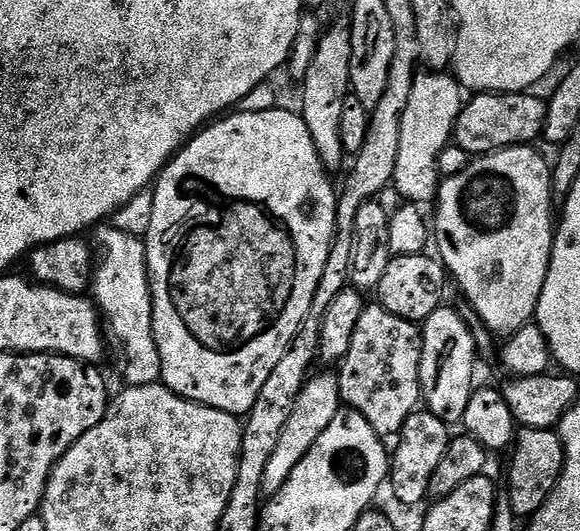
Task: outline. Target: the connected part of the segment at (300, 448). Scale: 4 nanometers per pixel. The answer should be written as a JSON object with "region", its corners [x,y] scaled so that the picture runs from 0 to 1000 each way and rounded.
{"region":[[[576,701],[548,706],[543,702],[533,710],[509,757],[507,776],[502,778],[500,789],[493,791],[493,806],[486,806],[486,821],[472,844],[472,853],[466,859],[464,872],[459,874],[459,891],[452,896],[452,932],[478,930],[486,911],[500,904],[500,889],[507,889],[507,881],[521,874],[528,851],[541,844],[541,829],[548,829],[548,821],[562,814],[562,804],[576,791],[576,783],[586,770],[590,770],[590,755],[584,706]]]}

